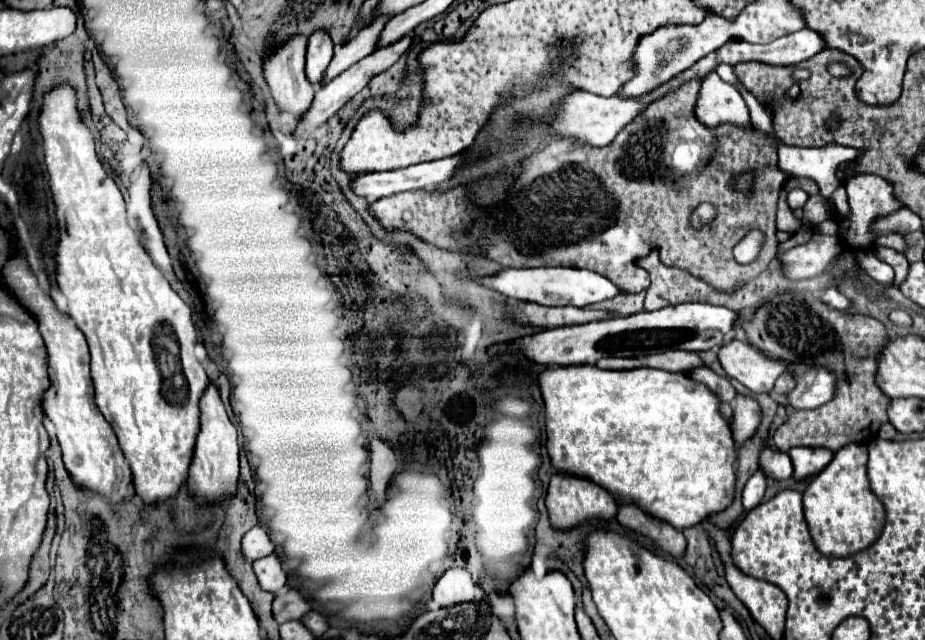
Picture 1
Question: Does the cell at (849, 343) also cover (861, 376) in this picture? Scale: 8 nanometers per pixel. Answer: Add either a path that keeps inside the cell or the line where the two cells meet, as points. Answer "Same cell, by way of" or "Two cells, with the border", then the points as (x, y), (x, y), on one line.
Same cell, by way of (856, 378)

